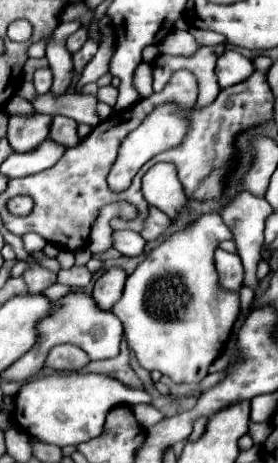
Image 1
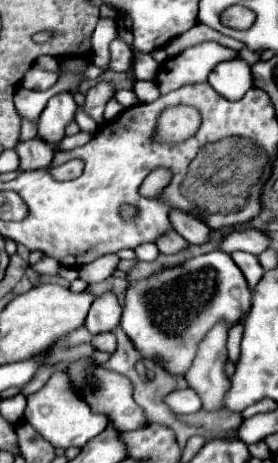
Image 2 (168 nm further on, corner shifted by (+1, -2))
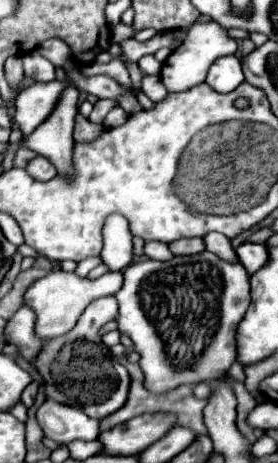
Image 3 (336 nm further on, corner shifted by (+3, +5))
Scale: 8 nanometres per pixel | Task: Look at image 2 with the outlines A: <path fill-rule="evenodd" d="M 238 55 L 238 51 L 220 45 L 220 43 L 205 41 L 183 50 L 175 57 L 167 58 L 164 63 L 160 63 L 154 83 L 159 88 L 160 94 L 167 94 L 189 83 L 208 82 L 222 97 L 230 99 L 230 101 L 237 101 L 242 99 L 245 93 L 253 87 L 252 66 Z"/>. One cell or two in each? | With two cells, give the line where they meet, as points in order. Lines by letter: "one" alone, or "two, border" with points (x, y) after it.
A: two, border (237, 56), (222, 60), (208, 74), (208, 81)

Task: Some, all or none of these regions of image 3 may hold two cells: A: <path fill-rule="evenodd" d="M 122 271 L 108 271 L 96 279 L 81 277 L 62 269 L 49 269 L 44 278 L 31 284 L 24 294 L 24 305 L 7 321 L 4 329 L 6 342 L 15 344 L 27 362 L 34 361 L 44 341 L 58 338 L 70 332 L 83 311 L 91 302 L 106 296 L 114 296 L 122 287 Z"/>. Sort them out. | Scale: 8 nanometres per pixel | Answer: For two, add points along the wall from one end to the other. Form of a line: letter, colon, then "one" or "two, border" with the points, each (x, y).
A: two, border (24, 305), (28, 305), (34, 312), (34, 332), (44, 340)

